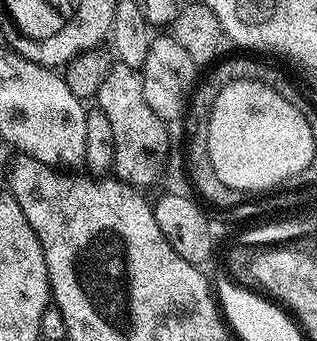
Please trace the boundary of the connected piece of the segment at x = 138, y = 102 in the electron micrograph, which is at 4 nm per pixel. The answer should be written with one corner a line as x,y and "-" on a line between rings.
120,62
110,63
107,78
103,78
103,86
99,86
97,91
95,104
103,110
103,114
107,114
111,122
111,134
115,134
115,158
111,168
112,171
117,171
114,172
116,179
138,190
151,187
164,174
165,163
169,160
170,125
161,120
159,114
151,110
151,106
147,106
147,98
143,98
143,78
140,71

